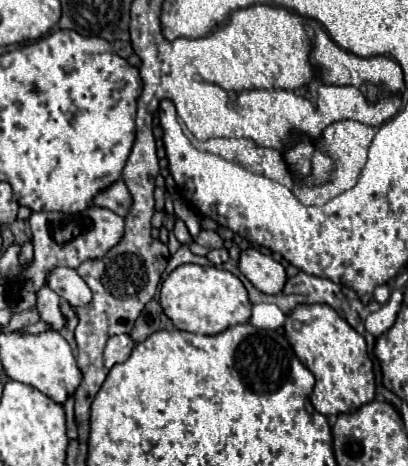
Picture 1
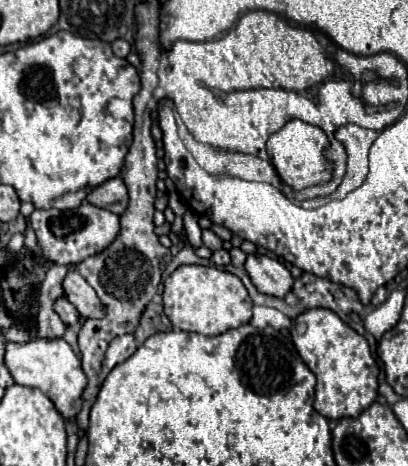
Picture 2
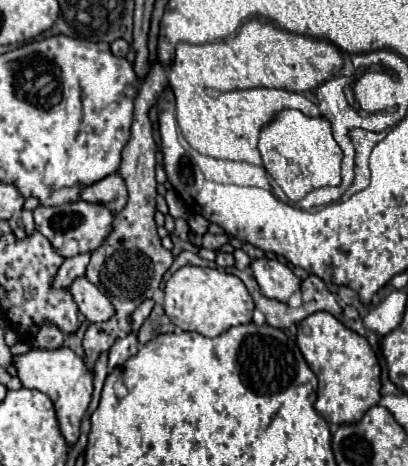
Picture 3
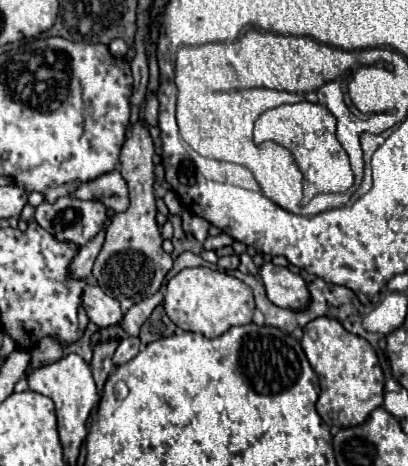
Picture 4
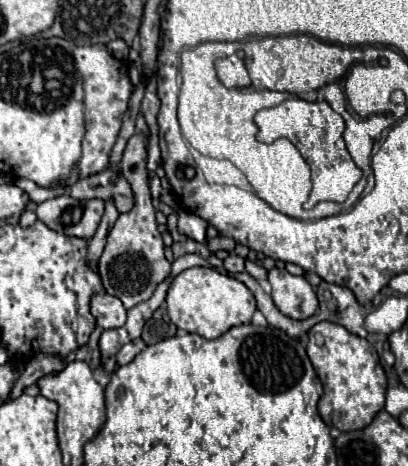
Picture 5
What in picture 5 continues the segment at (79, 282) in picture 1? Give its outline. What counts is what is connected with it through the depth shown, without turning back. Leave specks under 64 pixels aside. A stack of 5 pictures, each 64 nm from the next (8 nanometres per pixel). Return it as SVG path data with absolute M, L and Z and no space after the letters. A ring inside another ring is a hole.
M100 294L92 298L92 314L96 316L98 326L108 330L108 328L122 328L126 324L128 310L116 296Z

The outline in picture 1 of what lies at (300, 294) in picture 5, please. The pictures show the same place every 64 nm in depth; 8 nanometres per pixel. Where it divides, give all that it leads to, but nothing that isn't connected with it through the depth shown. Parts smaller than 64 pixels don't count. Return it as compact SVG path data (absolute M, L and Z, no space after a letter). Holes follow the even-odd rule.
M248 248L240 256L242 274L264 294L280 294L286 286L286 270L272 256Z

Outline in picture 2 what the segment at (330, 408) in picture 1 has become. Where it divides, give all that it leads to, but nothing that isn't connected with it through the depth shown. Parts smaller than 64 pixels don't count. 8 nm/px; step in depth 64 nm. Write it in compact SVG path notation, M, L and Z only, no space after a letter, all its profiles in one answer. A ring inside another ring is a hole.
M314 308L292 322L292 340L300 358L318 378L314 408L328 420L358 418L378 398L378 364L364 336L344 324L332 310Z

